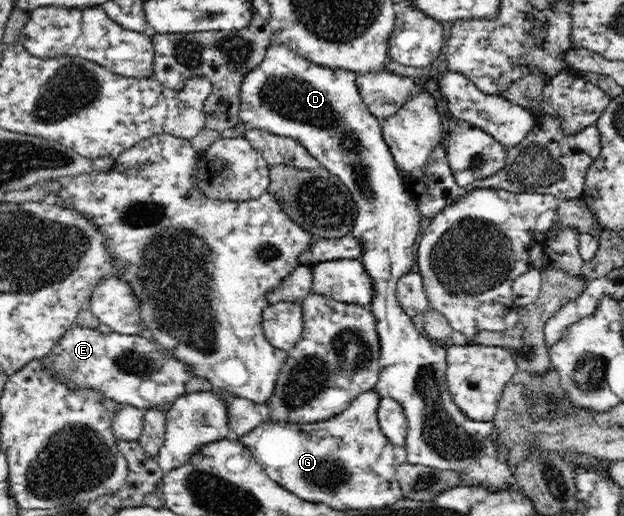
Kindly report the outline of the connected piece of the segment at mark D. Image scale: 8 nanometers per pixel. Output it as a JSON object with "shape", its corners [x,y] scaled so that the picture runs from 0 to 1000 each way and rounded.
{"shape":[[[439,79],[428,97],[420,124],[396,143],[388,159],[381,229],[401,248],[426,252],[486,279],[492,295],[534,341],[542,341],[561,372],[571,407],[561,453],[580,473],[577,506],[601,547],[601,578],[590,597],[604,618],[606,653],[612,663],[607,694],[611,717],[598,756],[611,769],[636,773],[651,798],[651,895],[732,915],[732,924],[742,926],[742,934],[755,934],[753,942],[792,946],[801,953],[817,952],[822,940],[816,940],[811,928],[824,922],[822,905],[816,897],[816,866],[809,859],[796,859],[793,851],[800,841],[796,822],[790,816],[763,818],[736,797],[718,758],[713,674],[684,651],[678,653],[665,630],[667,618],[654,610],[636,581],[635,562],[641,533],[667,523],[662,477],[671,453],[671,409],[665,390],[647,364],[630,293],[612,260],[611,233],[595,221],[575,182],[571,145],[556,134],[518,132]]]}

